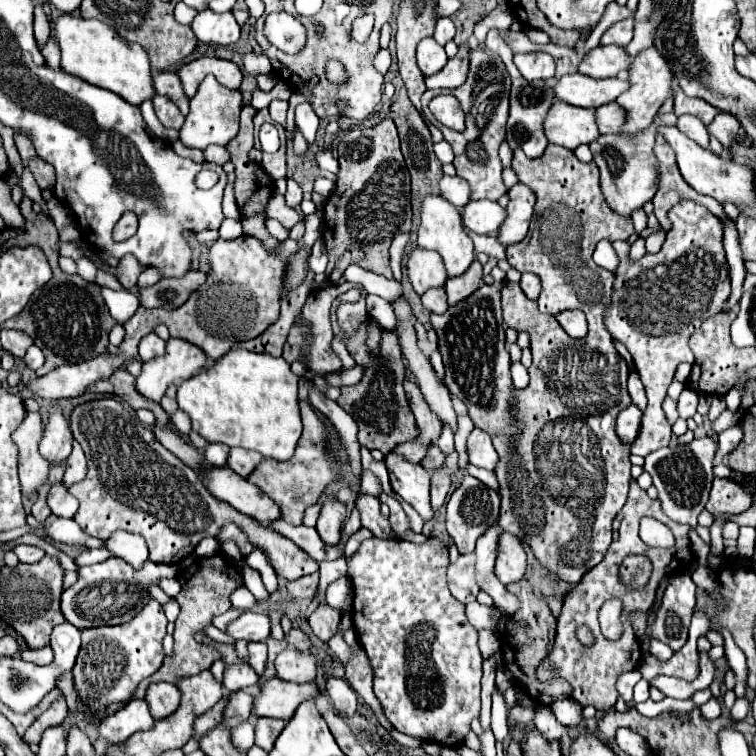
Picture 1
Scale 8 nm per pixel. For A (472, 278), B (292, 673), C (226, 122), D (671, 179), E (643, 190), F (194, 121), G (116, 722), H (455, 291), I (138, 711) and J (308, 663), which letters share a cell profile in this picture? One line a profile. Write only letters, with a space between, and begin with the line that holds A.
A H
B J
C F
D
E
G I

